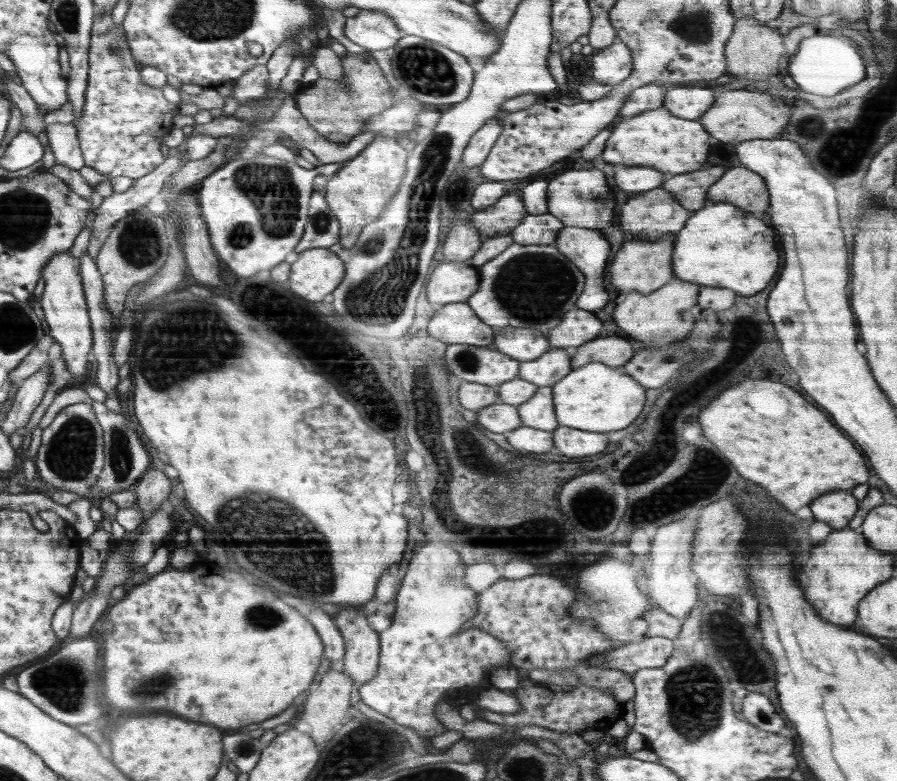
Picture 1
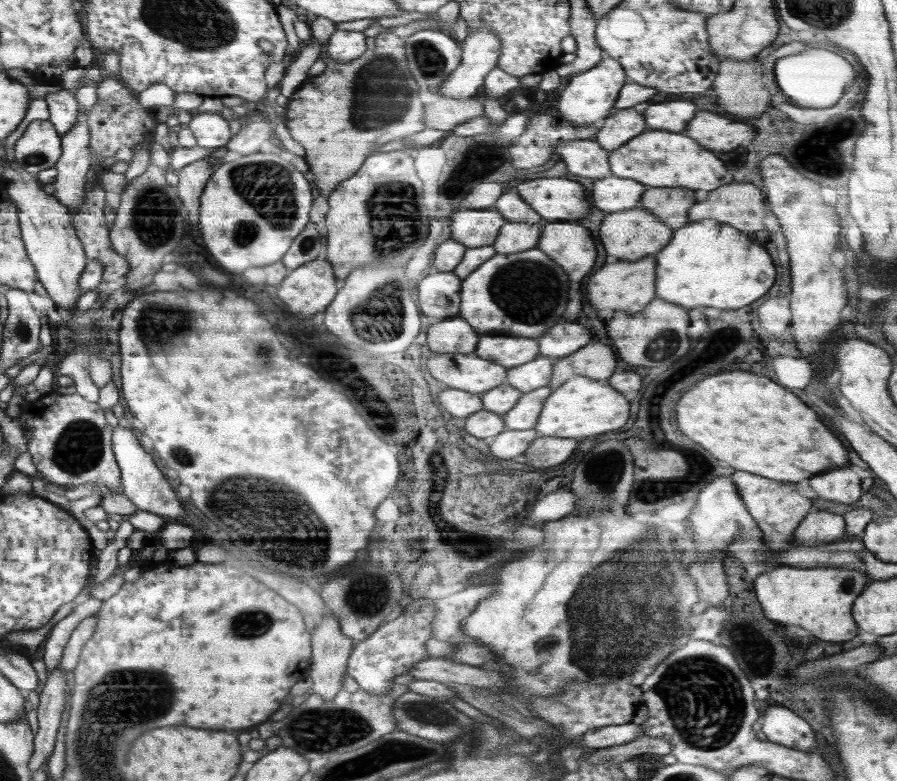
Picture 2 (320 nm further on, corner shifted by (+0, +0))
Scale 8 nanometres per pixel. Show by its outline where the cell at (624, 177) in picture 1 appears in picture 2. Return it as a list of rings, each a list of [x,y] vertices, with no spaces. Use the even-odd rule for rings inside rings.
[[[616,176],[596,179],[592,186],[592,204],[594,210],[602,210],[606,214],[628,210],[638,204],[644,190],[646,186],[638,184],[636,180],[626,180]]]

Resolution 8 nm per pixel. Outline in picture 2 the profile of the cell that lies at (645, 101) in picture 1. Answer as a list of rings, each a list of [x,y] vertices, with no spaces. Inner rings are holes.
[[[634,107],[624,108],[617,114],[608,116],[600,123],[600,130],[595,135],[595,142],[602,149],[612,153],[618,146],[628,142],[630,138],[638,136],[644,130],[644,116],[640,116]]]

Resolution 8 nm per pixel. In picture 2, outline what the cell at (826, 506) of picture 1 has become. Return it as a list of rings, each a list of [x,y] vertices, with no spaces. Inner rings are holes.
[[[852,466],[828,470],[820,476],[810,478],[810,488],[816,491],[818,497],[842,504],[852,504],[860,498],[860,484],[861,480],[852,470]]]

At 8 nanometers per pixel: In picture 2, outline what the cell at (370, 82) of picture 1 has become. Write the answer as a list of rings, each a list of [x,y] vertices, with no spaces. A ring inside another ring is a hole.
[[[391,31],[381,32],[375,37],[375,48],[366,49],[362,56],[348,64],[330,62],[322,74],[306,77],[299,89],[288,98],[284,109],[284,123],[290,136],[306,150],[305,161],[309,171],[314,174],[318,193],[327,199],[344,180],[351,179],[368,156],[391,141],[420,133],[424,129],[424,105],[420,101],[419,84],[414,80],[405,51],[405,39]]]

